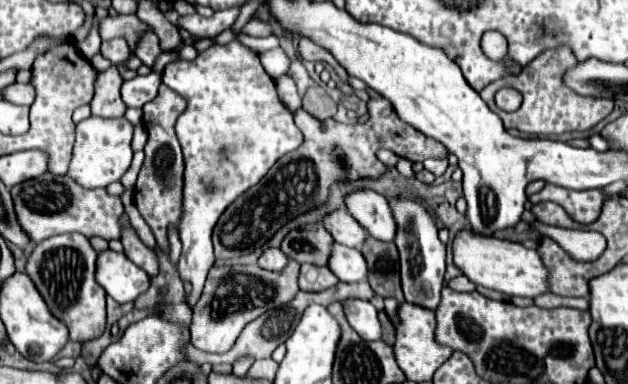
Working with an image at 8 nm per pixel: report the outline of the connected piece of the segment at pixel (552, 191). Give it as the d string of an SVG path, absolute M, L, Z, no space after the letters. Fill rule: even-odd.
M545 184L545 188L529 198L529 202L555 202L565 208L565 212L571 216L571 220L579 224L591 224L599 218L601 206L605 202L603 194L587 194L585 192L573 192L573 190L563 190L561 186L551 186Z

